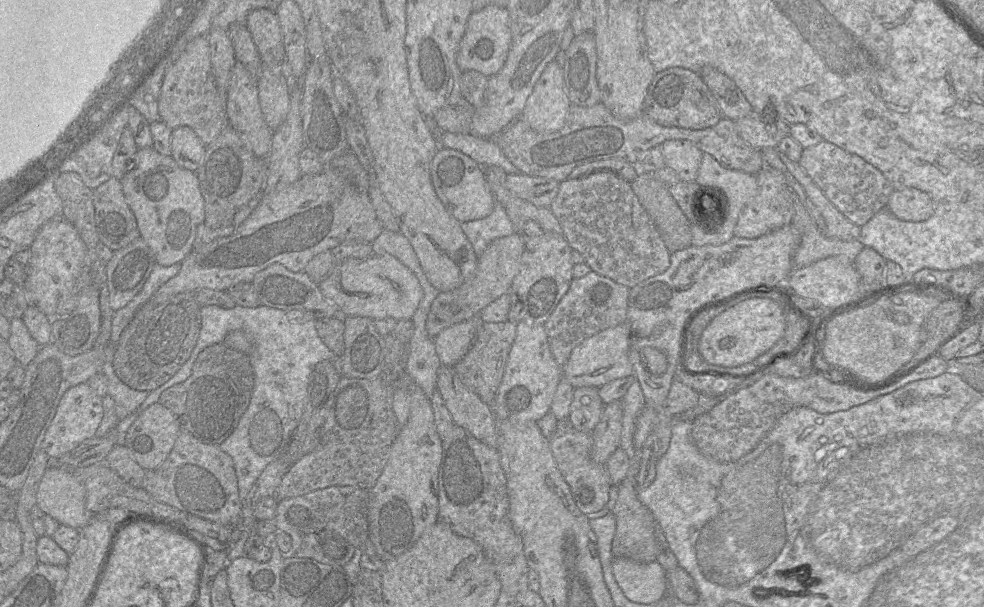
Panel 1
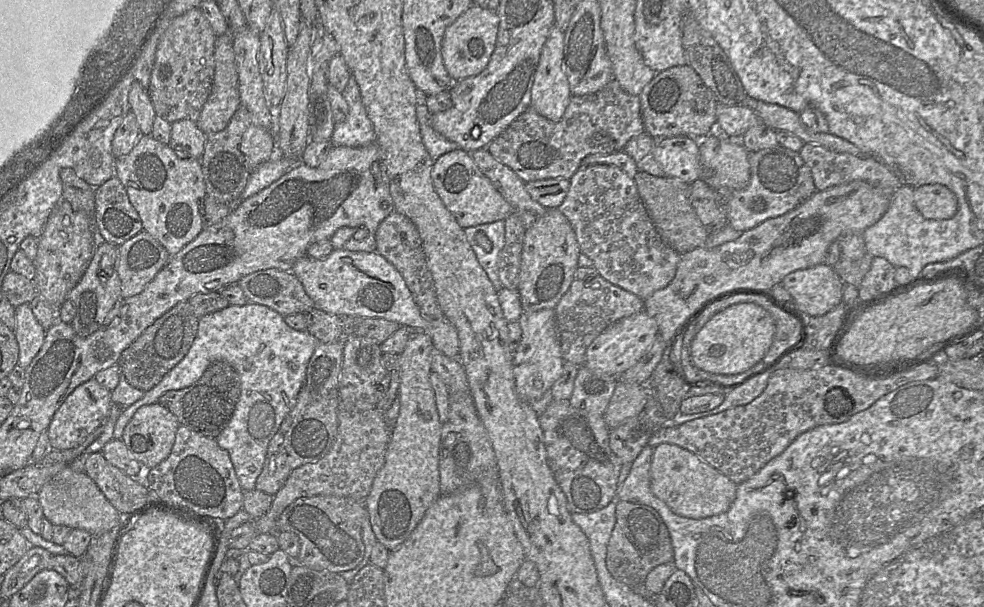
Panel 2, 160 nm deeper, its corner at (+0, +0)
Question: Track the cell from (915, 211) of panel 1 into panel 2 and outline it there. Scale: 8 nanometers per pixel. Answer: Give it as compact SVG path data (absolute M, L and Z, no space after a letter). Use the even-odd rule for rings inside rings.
M927 184L914 188L914 203L925 219L952 218L958 209L956 195L941 184Z

